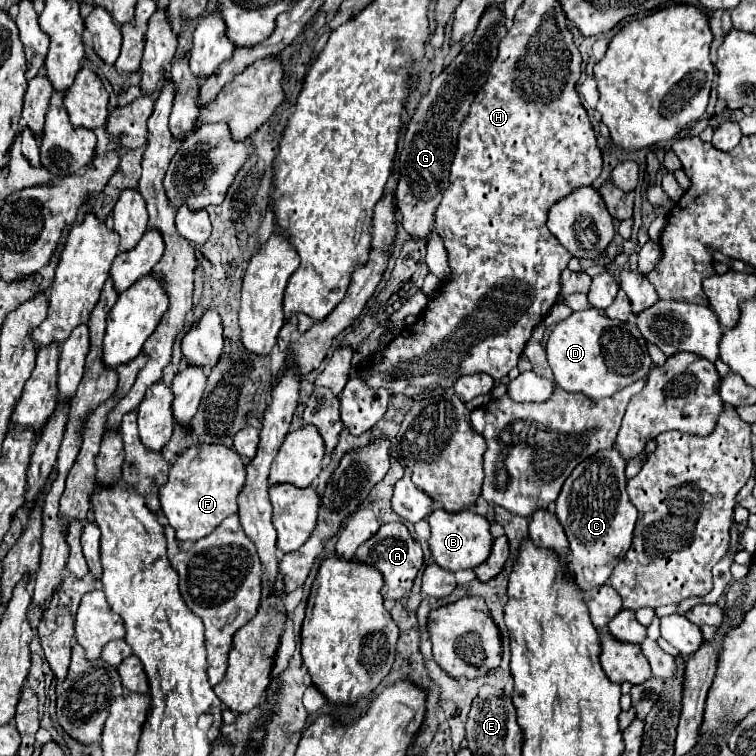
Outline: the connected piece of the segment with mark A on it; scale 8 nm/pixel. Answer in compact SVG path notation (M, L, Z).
M385 523L379 527L379 531L369 541L365 541L357 549L355 561L379 569L383 573L383 579L385 579L383 597L387 601L399 601L399 599L409 595L413 581L415 581L415 577L423 565L423 553L421 553L419 543L411 537L409 529L403 523Z

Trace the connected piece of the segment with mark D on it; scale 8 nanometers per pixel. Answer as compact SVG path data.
M597 309L575 311L567 319L557 323L553 333L549 335L545 351L547 351L547 361L549 361L553 375L555 375L555 385L559 385L561 389L565 389L569 393L583 393L589 399L611 397L619 389L623 389L639 379L645 379L651 365L653 365L649 351L647 351L647 341L643 339L639 329L633 323L609 319L609 317L601 315Z

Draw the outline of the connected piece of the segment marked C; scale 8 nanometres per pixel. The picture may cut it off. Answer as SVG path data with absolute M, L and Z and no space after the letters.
M613 447L597 451L581 461L563 483L563 489L557 497L557 519L567 533L571 567L581 591L607 583L615 561L623 559L623 553L627 553L631 547L637 509L631 505L625 485L625 459Z

